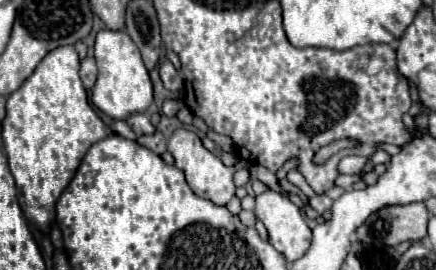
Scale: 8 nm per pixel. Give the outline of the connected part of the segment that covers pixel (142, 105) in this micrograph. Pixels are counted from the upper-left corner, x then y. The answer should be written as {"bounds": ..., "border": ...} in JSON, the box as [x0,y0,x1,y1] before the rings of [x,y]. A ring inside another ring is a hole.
{"bounds":[91,30,153,120],"border":[[[101,30],[95,40],[95,60],[99,76],[91,92],[91,102],[113,120],[127,120],[131,114],[145,112],[153,102],[153,86],[149,72],[141,62],[141,54],[135,42],[123,30]]]}

